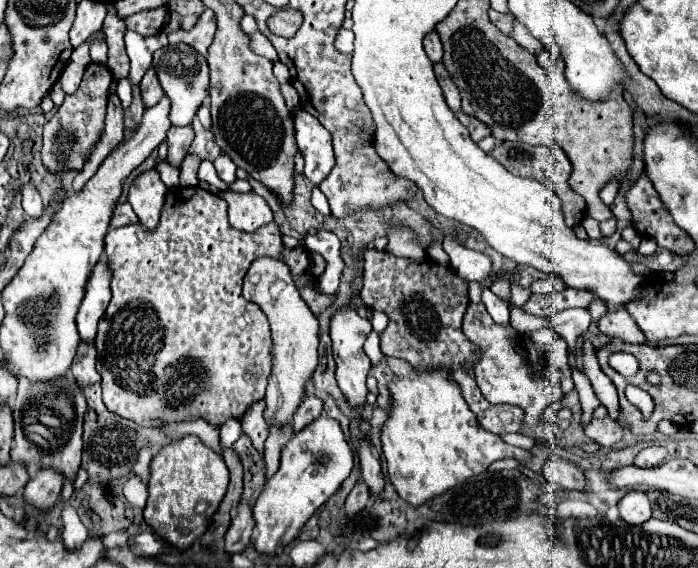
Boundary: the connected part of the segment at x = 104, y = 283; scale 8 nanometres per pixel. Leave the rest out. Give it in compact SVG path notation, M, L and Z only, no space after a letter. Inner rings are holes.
M104 260L94 266L94 272L86 286L86 296L84 296L78 316L76 316L78 332L84 342L88 342L88 344L94 342L98 320L102 318L102 314L110 302L110 296L112 296L110 294L110 270L108 270L108 262Z

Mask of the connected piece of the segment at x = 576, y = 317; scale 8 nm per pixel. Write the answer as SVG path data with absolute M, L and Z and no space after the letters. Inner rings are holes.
M570 308L570 310L562 310L558 314L554 314L550 318L552 326L554 326L554 332L562 338L566 338L568 346L570 346L570 356L574 356L572 348L574 348L574 342L576 338L588 330L590 326L590 314L588 310L584 308Z

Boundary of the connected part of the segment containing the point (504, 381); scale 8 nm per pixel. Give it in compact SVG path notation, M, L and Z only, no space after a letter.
M484 304L468 306L468 310L464 314L462 330L482 352L482 358L476 362L474 372L476 372L476 382L478 382L484 398L492 404L518 404L520 408L524 408L524 428L520 432L526 436L532 436L536 442L542 442L544 438L548 438L544 428L540 428L540 422L542 422L544 410L552 402L562 400L564 394L560 390L560 384L532 376L532 364L526 364L524 358L514 352L514 348L510 344L510 332L506 328L494 324L494 320L486 312Z

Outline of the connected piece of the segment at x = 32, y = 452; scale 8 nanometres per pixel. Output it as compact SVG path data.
M68 374L48 384L30 384L26 378L20 378L12 412L16 424L14 446L10 452L12 460L24 464L28 472L38 472L38 468L58 468L58 472L64 472L64 478L74 480L80 468L82 418L86 412L82 388L76 386L74 378Z

